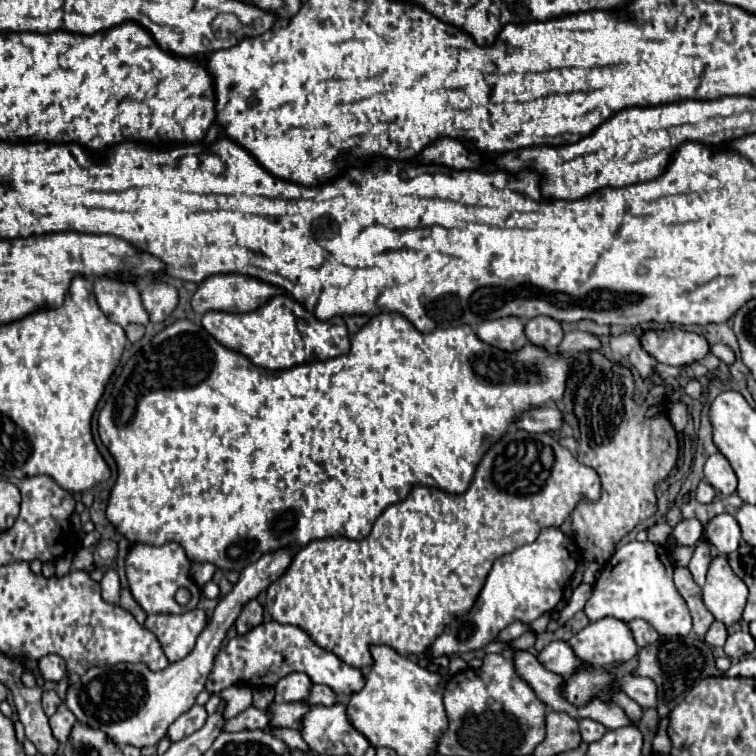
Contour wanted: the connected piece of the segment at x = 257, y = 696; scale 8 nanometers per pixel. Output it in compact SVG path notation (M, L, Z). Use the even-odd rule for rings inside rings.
M259 687L253 689L253 705L259 709L267 709L275 701L275 689L273 687Z

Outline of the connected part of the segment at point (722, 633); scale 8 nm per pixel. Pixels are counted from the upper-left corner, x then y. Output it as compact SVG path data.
M713 621L711 623L711 627L709 627L709 631L705 633L705 637L703 637L709 645L713 645L713 647L723 647L725 645L725 641L727 641L727 631L725 631L725 625L721 623L721 621Z

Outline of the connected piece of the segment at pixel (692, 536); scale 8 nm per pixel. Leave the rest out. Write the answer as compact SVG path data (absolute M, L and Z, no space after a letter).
M683 519L673 527L675 545L695 545L701 539L703 523L699 519Z

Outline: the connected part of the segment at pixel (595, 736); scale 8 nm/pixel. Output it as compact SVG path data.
M581 719L579 721L579 731L581 731L581 737L585 743L595 743L603 737L603 733L607 731L601 723L593 721L593 719Z

